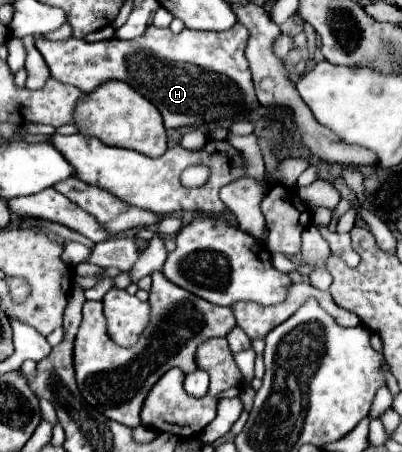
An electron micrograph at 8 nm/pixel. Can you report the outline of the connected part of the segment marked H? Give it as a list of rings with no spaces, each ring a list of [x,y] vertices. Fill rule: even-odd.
[[[236,22],[232,28],[224,30],[224,32],[204,32],[204,30],[188,30],[184,28],[180,34],[172,34],[170,28],[154,28],[154,26],[148,26],[148,30],[144,32],[144,36],[140,38],[134,38],[134,40],[118,40],[118,38],[112,38],[112,40],[102,40],[102,42],[86,42],[86,40],[78,40],[78,38],[68,38],[68,40],[46,40],[46,38],[38,38],[36,40],[36,48],[38,52],[42,54],[42,58],[46,60],[48,68],[50,68],[50,74],[52,78],[56,78],[58,82],[64,82],[64,84],[72,84],[84,92],[92,92],[96,90],[98,86],[102,86],[104,82],[110,82],[110,80],[120,80],[120,82],[126,82],[128,86],[132,86],[136,92],[140,92],[146,100],[150,100],[162,114],[164,118],[164,126],[166,130],[170,128],[182,128],[182,126],[202,126],[202,124],[210,124],[210,122],[218,122],[222,118],[236,118],[238,114],[240,116],[248,116],[250,112],[254,112],[254,102],[256,102],[256,108],[258,108],[258,100],[254,98],[254,86],[252,86],[252,74],[250,74],[250,66],[248,66],[248,60],[244,56],[244,50],[246,50],[246,40],[248,40],[248,28],[242,26],[240,22]]]

